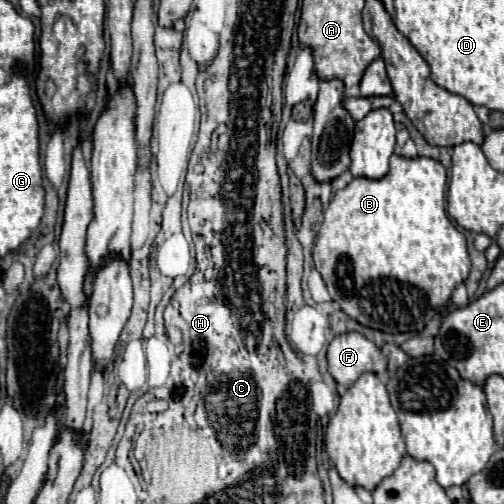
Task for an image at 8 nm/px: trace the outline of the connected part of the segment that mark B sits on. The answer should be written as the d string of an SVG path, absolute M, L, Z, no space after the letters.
M392 156L390 158L390 172L380 180L368 180L368 178L354 178L346 188L338 190L334 198L330 200L328 208L324 210L324 222L320 226L320 232L316 236L314 244L314 266L320 272L322 280L326 282L328 294L334 302L340 304L340 308L358 324L388 332L388 334L402 334L402 332L420 332L434 316L436 308L444 308L450 302L450 296L458 284L462 284L470 274L470 256L466 250L466 238L464 234L450 222L446 214L446 170L440 162L432 158L402 158Z

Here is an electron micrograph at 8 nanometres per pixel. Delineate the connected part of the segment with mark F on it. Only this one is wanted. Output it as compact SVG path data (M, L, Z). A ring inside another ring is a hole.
M358 332L340 334L328 346L328 372L344 388L350 388L366 372L382 376L386 364L386 356Z

